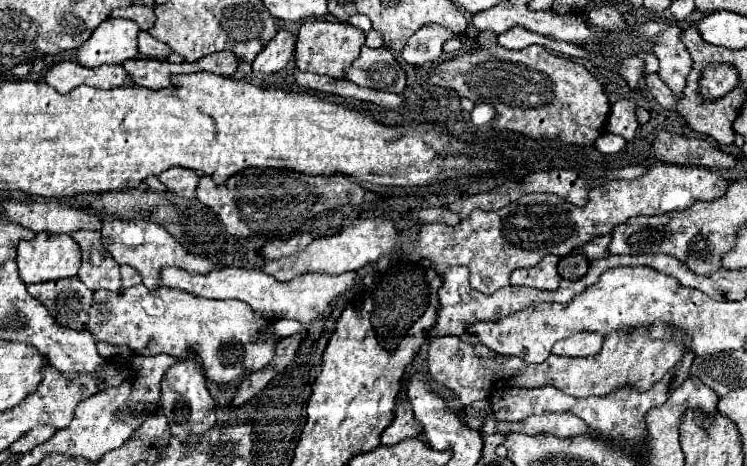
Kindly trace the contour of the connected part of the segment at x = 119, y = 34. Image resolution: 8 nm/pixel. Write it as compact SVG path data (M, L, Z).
M108 18L80 46L78 62L84 66L122 64L138 56L140 26L134 20Z

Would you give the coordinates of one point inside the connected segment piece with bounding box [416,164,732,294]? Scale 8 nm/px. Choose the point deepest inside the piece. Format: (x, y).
(491, 245)

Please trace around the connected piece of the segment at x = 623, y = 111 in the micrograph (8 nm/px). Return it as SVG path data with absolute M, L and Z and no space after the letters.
M616 102L610 108L606 130L612 132L612 134L622 136L626 140L632 140L634 134L636 134L636 130L638 130L636 102Z

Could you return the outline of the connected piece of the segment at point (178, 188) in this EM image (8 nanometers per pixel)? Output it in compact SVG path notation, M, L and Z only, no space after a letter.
M170 168L168 172L162 172L158 180L168 188L168 192L178 196L192 196L196 192L200 174L188 172L188 168Z

